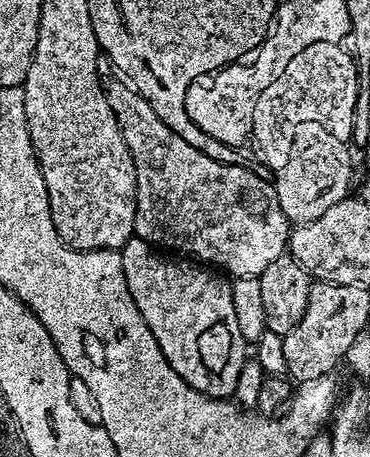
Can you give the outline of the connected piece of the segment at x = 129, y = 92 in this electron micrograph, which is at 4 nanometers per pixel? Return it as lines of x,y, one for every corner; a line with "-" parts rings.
109,83
106,91
110,110
114,110
114,118
118,118
122,138
126,138
126,146
130,146
136,167
135,235
153,246
175,250
205,265
215,266
232,278
263,276
270,262
285,255
290,235
290,221
278,202
275,183
271,179
263,180
258,173
240,164
223,164
215,160
203,147
195,148
188,136
174,134
174,130
170,130
170,126
166,126
166,122
154,114
154,106
150,106
150,102
146,102
146,98
142,98
131,83
123,83

